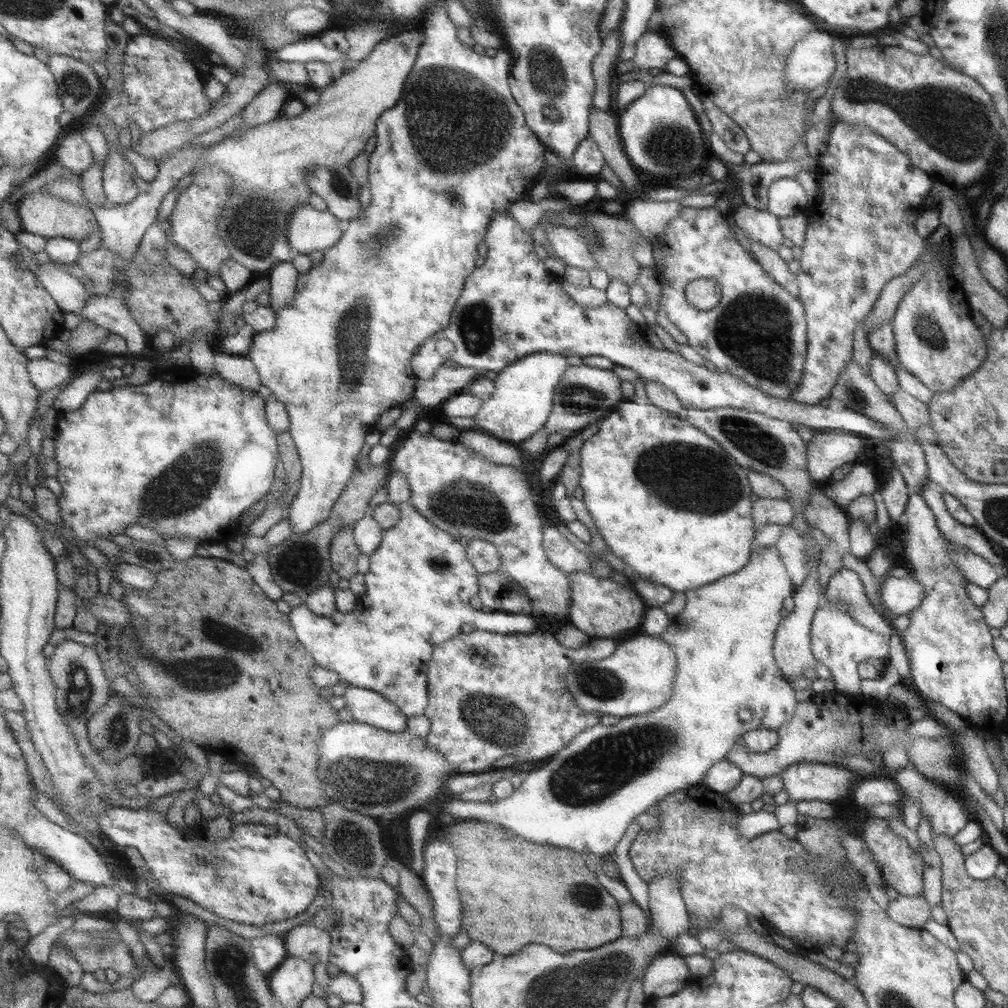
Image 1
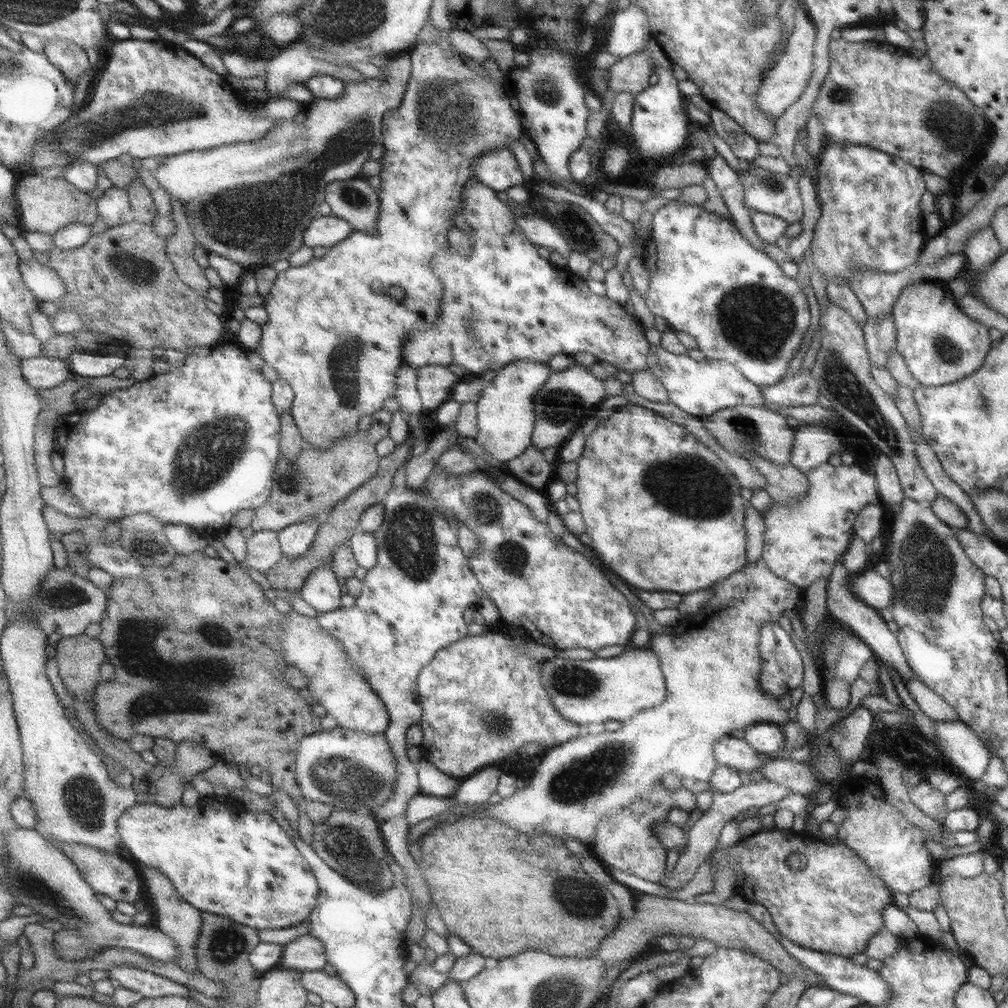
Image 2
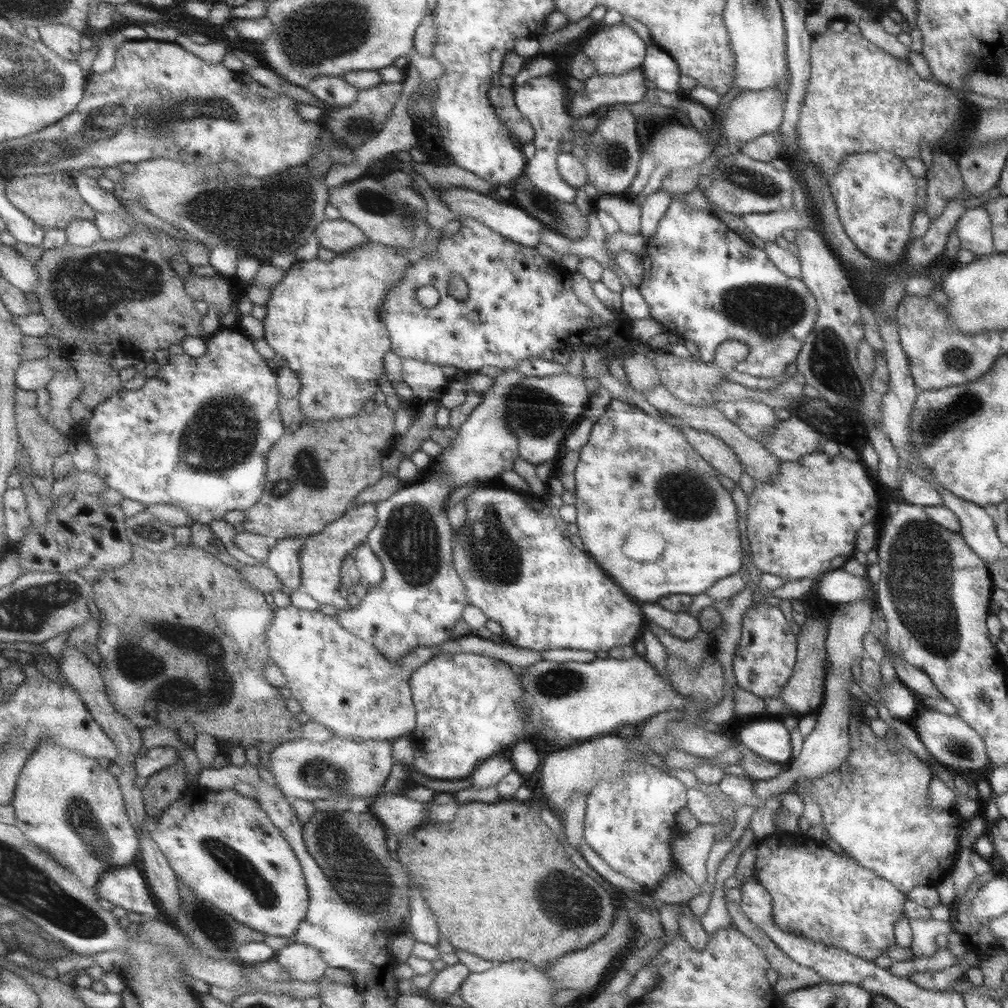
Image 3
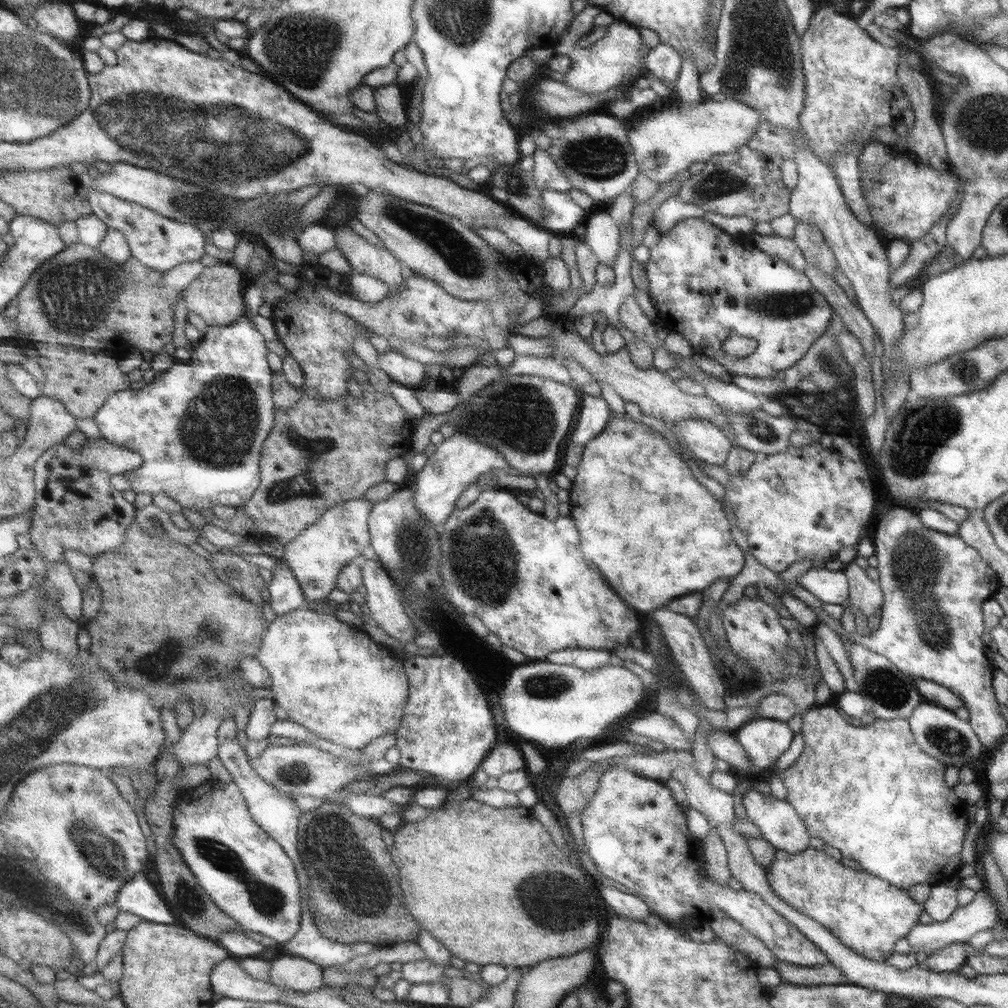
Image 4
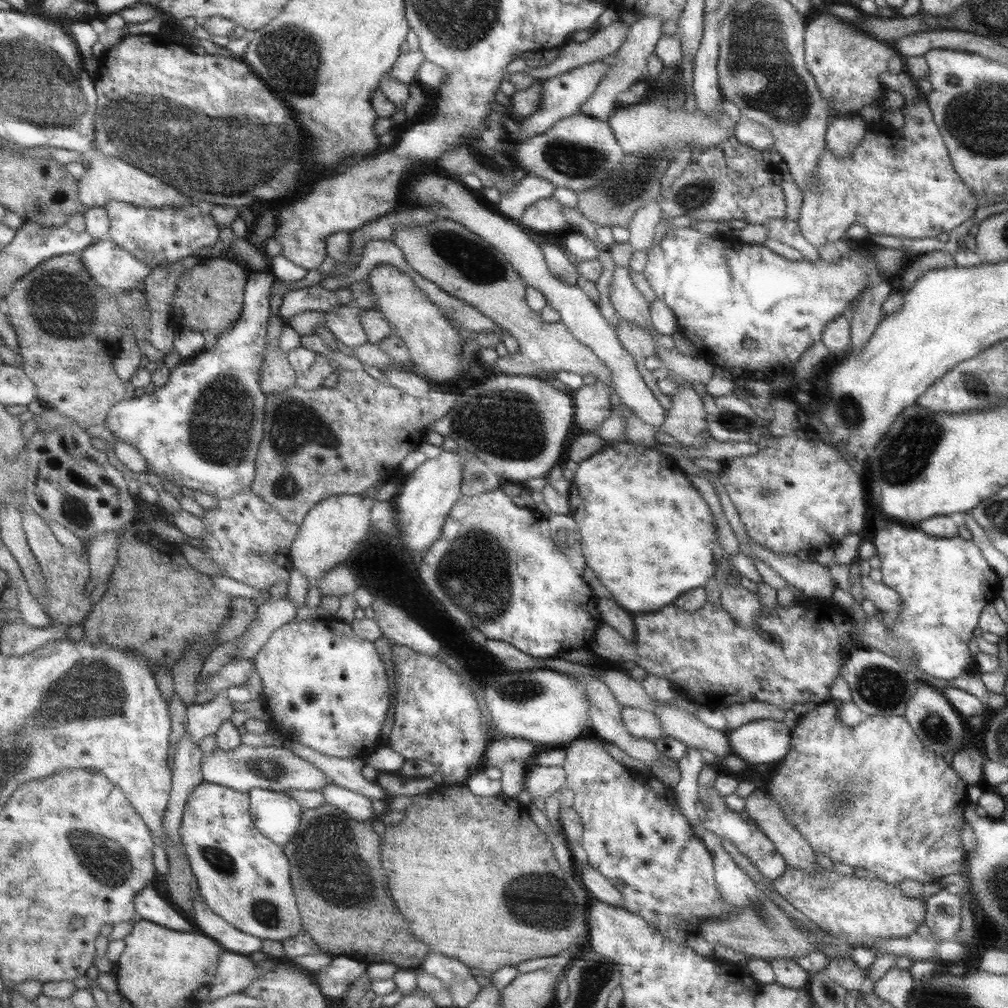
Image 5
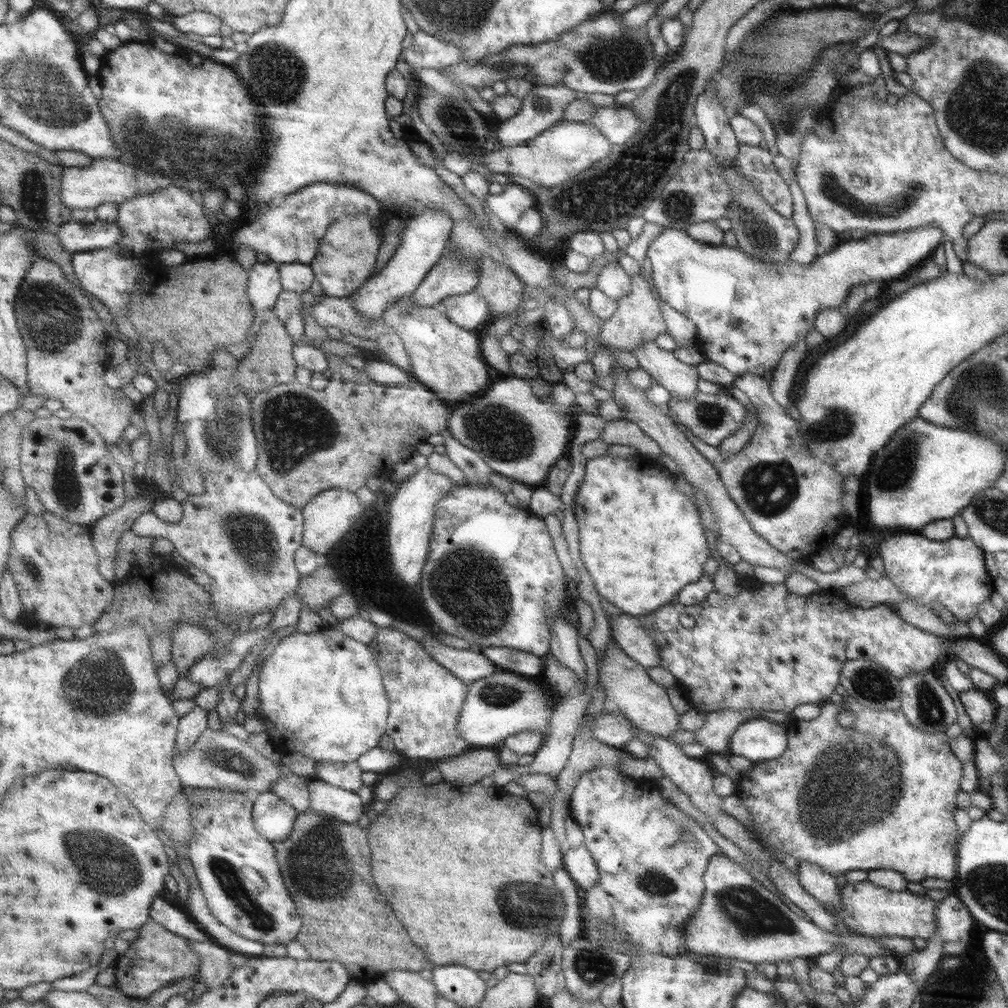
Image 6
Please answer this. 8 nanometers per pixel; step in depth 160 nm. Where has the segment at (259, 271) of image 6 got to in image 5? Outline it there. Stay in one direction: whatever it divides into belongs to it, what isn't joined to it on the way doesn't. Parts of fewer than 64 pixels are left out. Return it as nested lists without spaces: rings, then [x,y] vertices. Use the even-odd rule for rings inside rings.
[[[266,268],[263,272],[254,272],[251,274],[249,286],[247,287],[247,297],[245,311],[241,319],[234,325],[234,328],[218,334],[215,347],[201,352],[198,356],[188,360],[182,360],[177,367],[173,368],[173,374],[167,378],[165,385],[157,387],[153,394],[147,394],[140,397],[134,397],[114,405],[114,410],[110,412],[107,426],[109,430],[117,436],[119,441],[126,441],[139,448],[148,459],[150,472],[155,472],[161,478],[168,478],[178,487],[186,486],[190,489],[201,490],[217,496],[219,499],[234,498],[237,494],[244,492],[249,486],[253,486],[258,476],[258,457],[261,454],[262,442],[266,434],[266,406],[269,404],[269,395],[262,386],[262,371],[265,366],[267,352],[269,352],[269,326],[273,311],[272,286],[278,280],[274,270]]]

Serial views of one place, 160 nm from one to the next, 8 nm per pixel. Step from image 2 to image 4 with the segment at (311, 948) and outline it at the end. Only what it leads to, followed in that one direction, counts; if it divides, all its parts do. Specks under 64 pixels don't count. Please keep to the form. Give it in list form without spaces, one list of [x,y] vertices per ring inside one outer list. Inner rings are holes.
[[[288,953],[276,956],[272,961],[270,981],[278,986],[312,992],[320,990],[326,984],[325,966],[309,958]]]

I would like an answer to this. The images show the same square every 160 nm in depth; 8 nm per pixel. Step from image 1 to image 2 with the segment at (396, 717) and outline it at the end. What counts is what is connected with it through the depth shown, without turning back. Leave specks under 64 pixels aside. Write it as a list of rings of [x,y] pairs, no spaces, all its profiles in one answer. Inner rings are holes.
[[[292,609],[287,613],[288,621],[284,623],[282,646],[284,654],[291,662],[291,667],[302,668],[310,680],[306,693],[314,701],[322,704],[328,714],[335,716],[340,727],[369,733],[386,733],[393,718],[385,700],[378,694],[368,679],[353,665],[352,657],[346,653],[346,647],[340,639],[330,635],[318,618],[308,618]]]

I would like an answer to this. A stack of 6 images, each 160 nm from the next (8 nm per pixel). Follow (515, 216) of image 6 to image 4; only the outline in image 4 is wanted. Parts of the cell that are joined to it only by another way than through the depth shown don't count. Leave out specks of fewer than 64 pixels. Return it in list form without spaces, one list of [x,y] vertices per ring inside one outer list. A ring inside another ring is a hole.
[[[537,148],[534,152],[534,170],[532,179],[536,186],[543,190],[554,190],[554,192],[572,191],[572,183],[564,176],[564,172],[556,166],[556,162],[550,160],[550,154],[544,150]]]

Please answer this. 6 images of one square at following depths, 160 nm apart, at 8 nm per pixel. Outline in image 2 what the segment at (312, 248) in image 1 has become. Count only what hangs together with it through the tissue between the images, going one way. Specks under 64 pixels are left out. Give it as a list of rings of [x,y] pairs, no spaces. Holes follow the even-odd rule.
[[[338,216],[318,217],[306,231],[305,242],[308,246],[333,247],[349,238],[357,229],[349,220]]]

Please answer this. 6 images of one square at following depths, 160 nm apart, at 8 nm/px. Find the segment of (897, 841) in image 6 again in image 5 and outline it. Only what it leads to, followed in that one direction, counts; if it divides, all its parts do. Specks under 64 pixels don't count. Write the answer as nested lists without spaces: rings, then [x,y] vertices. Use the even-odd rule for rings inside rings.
[[[832,701],[821,703],[798,718],[797,725],[791,730],[788,755],[777,762],[770,773],[770,782],[765,789],[784,809],[787,819],[801,832],[815,851],[823,852],[832,862],[841,862],[854,868],[864,868],[870,877],[884,880],[890,885],[900,885],[903,880],[917,880],[921,883],[938,882],[942,876],[960,874],[966,851],[962,846],[960,832],[965,822],[965,810],[970,804],[967,797],[968,784],[946,763],[944,756],[938,755],[922,746],[912,727],[903,714],[869,717],[856,726],[849,727],[840,722],[839,710]]]

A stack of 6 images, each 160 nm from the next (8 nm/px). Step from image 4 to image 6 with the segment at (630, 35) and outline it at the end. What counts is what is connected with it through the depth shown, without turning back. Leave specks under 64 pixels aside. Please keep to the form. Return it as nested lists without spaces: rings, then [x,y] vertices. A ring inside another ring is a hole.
[[[535,84],[523,98],[521,109],[512,118],[502,121],[498,129],[492,132],[492,136],[500,142],[502,147],[526,145],[544,130],[556,125],[563,118],[565,107],[577,98],[578,93],[576,89],[565,84]]]

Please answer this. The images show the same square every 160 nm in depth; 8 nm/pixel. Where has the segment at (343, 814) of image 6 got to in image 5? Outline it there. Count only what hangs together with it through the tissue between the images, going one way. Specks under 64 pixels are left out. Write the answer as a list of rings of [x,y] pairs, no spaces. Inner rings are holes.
[[[332,783],[324,792],[328,797],[328,802],[341,808],[344,814],[349,814],[349,816],[361,821],[378,819],[379,815],[376,813],[376,808],[374,808],[374,799],[369,796],[338,786],[336,783]]]

